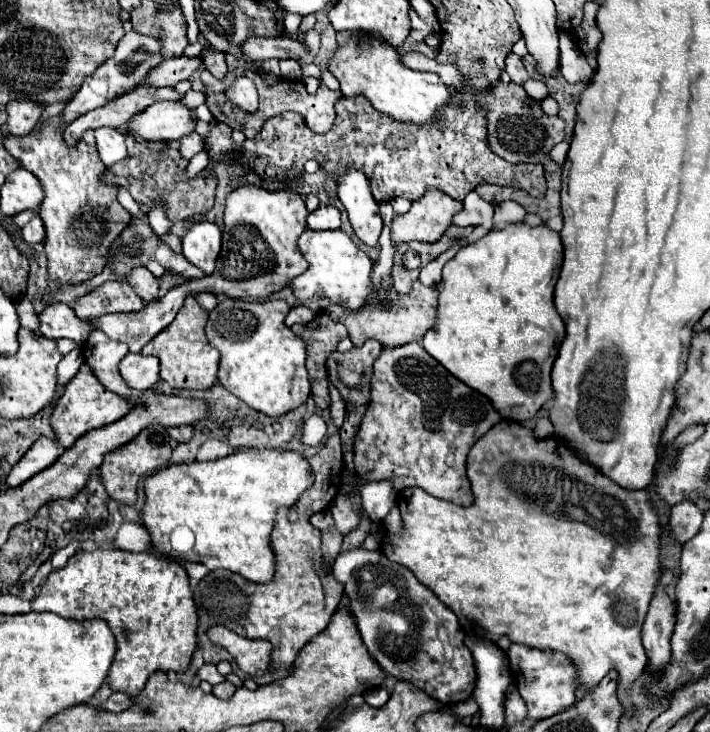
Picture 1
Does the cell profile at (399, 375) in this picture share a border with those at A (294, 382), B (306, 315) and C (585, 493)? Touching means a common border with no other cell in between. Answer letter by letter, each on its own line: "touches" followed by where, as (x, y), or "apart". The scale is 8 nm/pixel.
A: apart
B: apart
C: touches (466, 475)

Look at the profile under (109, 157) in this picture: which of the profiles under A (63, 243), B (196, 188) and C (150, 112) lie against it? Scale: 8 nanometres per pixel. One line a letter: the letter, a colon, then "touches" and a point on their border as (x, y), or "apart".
A: touches (97, 150)
B: touches (125, 159)
C: touches (123, 133)

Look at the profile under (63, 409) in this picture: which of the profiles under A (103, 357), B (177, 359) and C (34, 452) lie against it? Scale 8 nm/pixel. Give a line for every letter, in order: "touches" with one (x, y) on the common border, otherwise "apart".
A: touches (103, 384)
B: apart
C: touches (59, 442)

